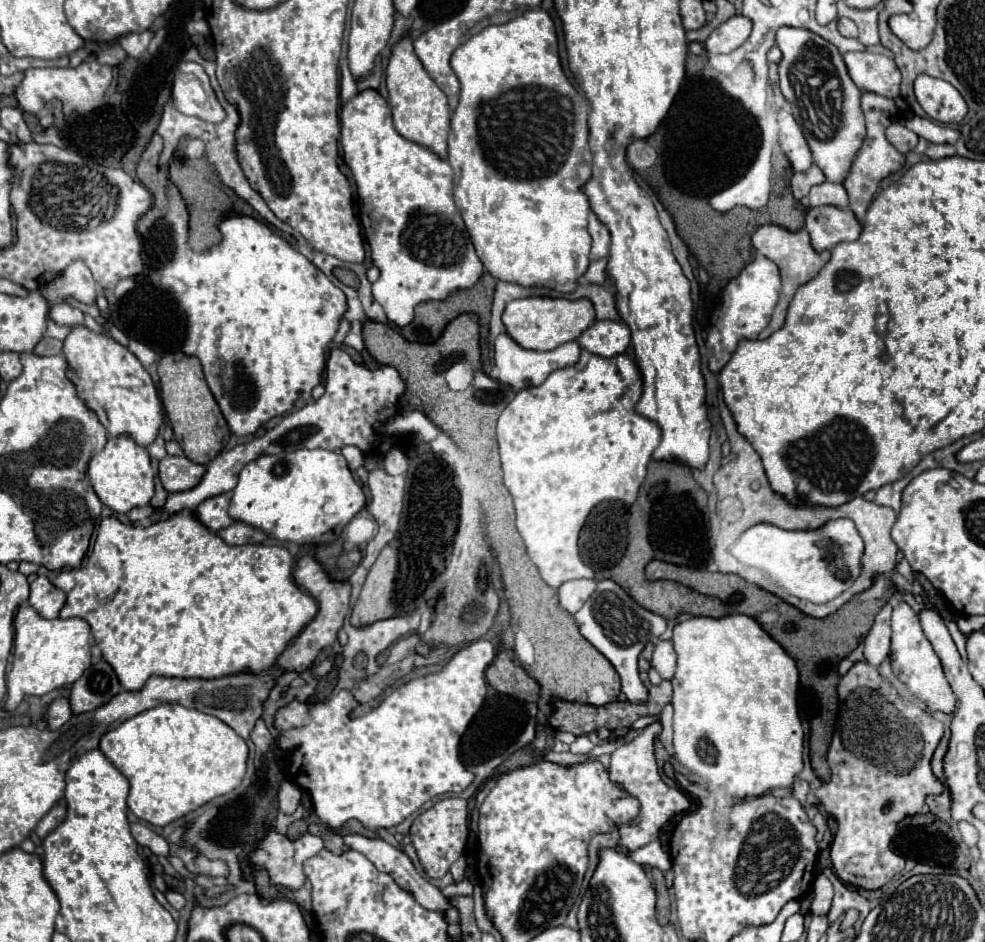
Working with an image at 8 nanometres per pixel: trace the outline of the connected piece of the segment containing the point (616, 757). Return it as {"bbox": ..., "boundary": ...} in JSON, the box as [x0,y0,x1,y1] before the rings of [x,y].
{"bbox":[609,722,691,850],"boundary":[[[653,722],[649,724],[645,730],[641,730],[631,742],[621,744],[613,754],[611,754],[611,766],[609,766],[609,776],[615,784],[619,784],[619,788],[623,788],[623,792],[627,792],[629,796],[637,798],[641,802],[641,810],[639,816],[633,820],[633,824],[621,824],[619,826],[619,834],[621,834],[621,846],[625,846],[627,850],[637,850],[649,842],[653,842],[661,828],[663,828],[670,820],[679,814],[689,810],[691,802],[689,798],[681,792],[681,790],[673,790],[669,788],[657,770],[657,762],[653,756],[653,740],[655,736],[659,736],[661,732],[661,722]]]}

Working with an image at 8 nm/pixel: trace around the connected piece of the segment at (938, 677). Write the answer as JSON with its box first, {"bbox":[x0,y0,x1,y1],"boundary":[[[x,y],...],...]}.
{"bbox":[889,602,957,714],"boundary":[[[899,602],[893,608],[893,620],[891,620],[891,652],[889,652],[889,660],[891,660],[891,668],[893,674],[909,688],[911,694],[915,694],[921,702],[925,702],[929,706],[929,710],[933,712],[947,712],[951,714],[955,710],[957,698],[951,692],[951,686],[943,674],[941,668],[941,660],[935,654],[935,650],[931,648],[929,640],[925,638],[921,624],[919,624],[919,616],[913,612],[913,608],[907,602]]]}

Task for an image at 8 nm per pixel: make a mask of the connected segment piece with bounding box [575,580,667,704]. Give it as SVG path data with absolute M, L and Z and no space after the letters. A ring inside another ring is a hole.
M601 580L595 594L583 604L583 608L575 614L575 620L581 628L581 634L615 666L617 674L621 676L621 690L627 702L643 704L647 702L647 688L643 686L637 670L637 658L645 648L645 642L655 640L653 634L659 636L667 628L667 620L659 614L653 614L641 608L619 584L613 580Z

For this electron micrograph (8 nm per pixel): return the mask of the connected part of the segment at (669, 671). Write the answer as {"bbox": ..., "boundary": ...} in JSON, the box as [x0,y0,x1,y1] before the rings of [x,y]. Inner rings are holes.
{"bbox":[651,642,677,680],"boundary":[[[657,642],[653,658],[651,658],[651,666],[661,674],[661,678],[671,680],[671,676],[675,674],[675,664],[677,664],[677,658],[675,658],[673,644],[671,642]]]}

